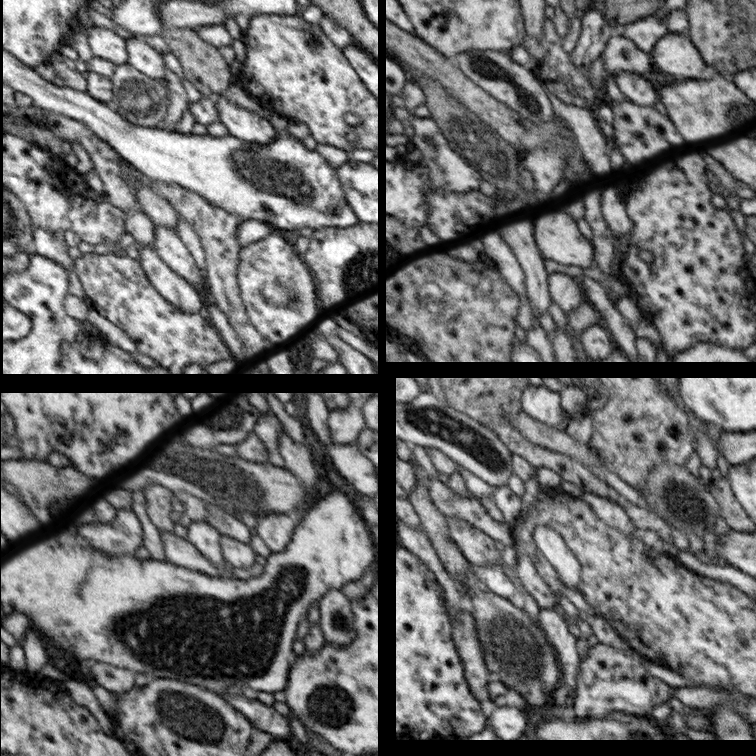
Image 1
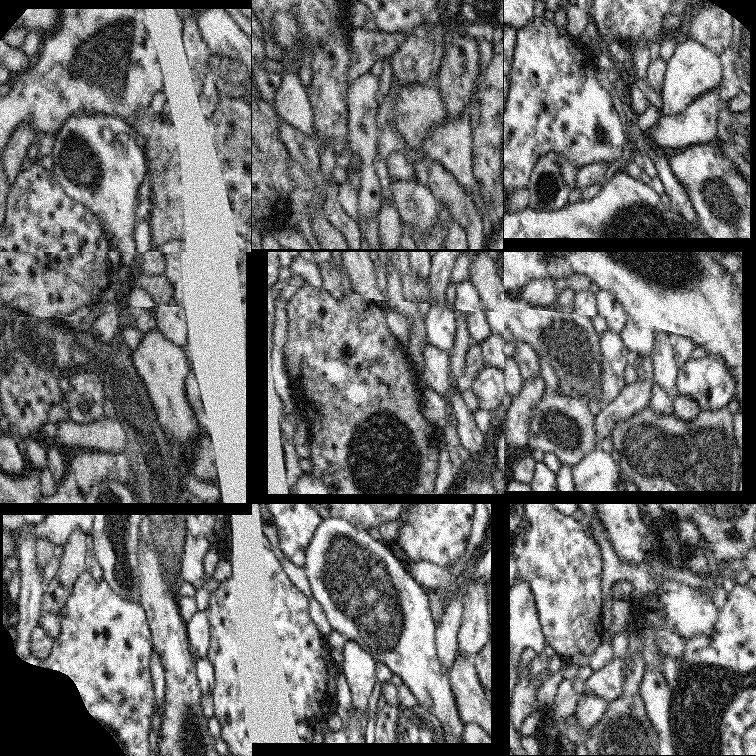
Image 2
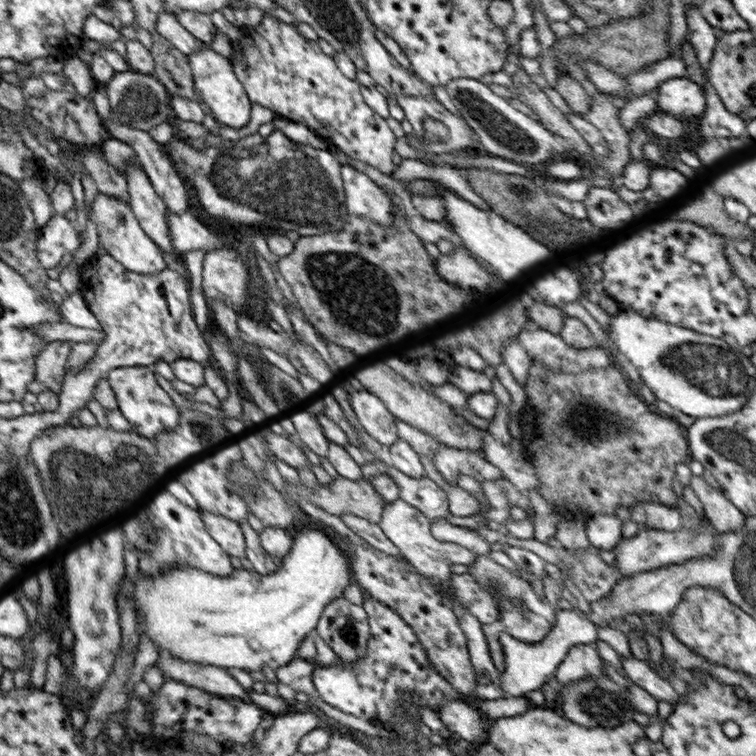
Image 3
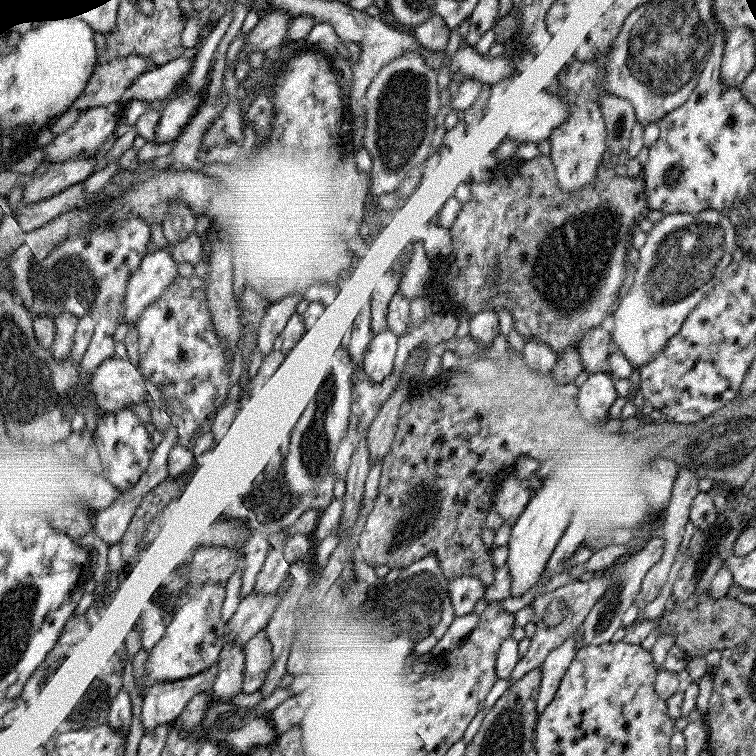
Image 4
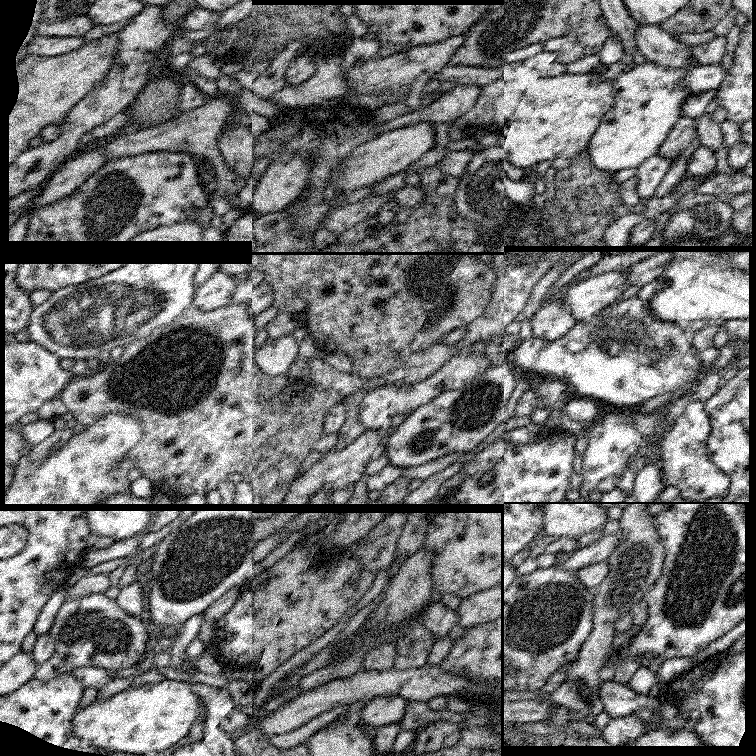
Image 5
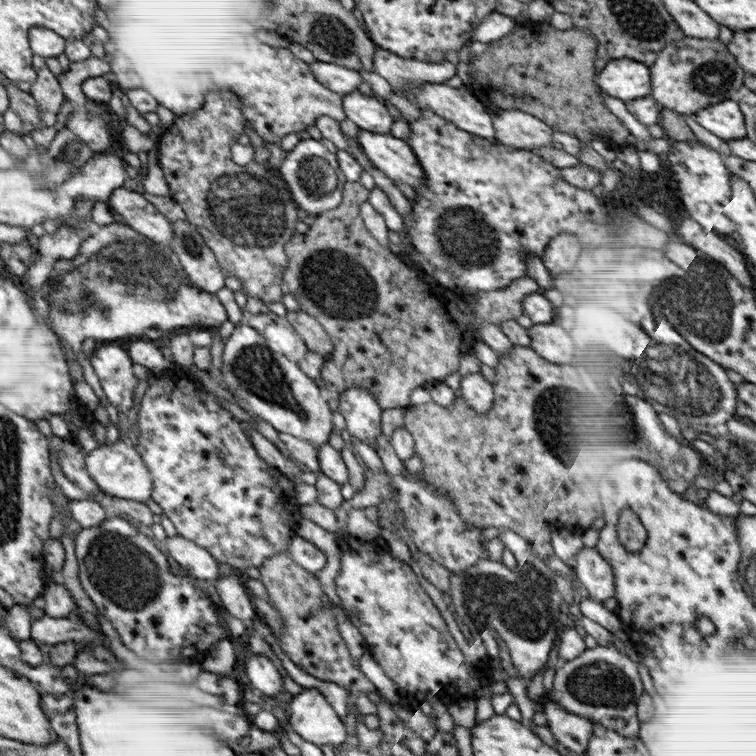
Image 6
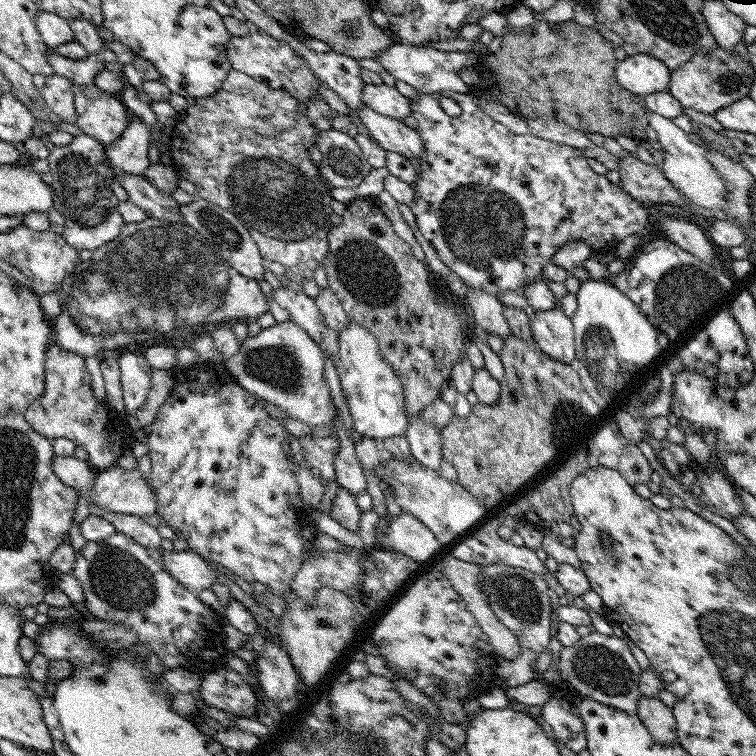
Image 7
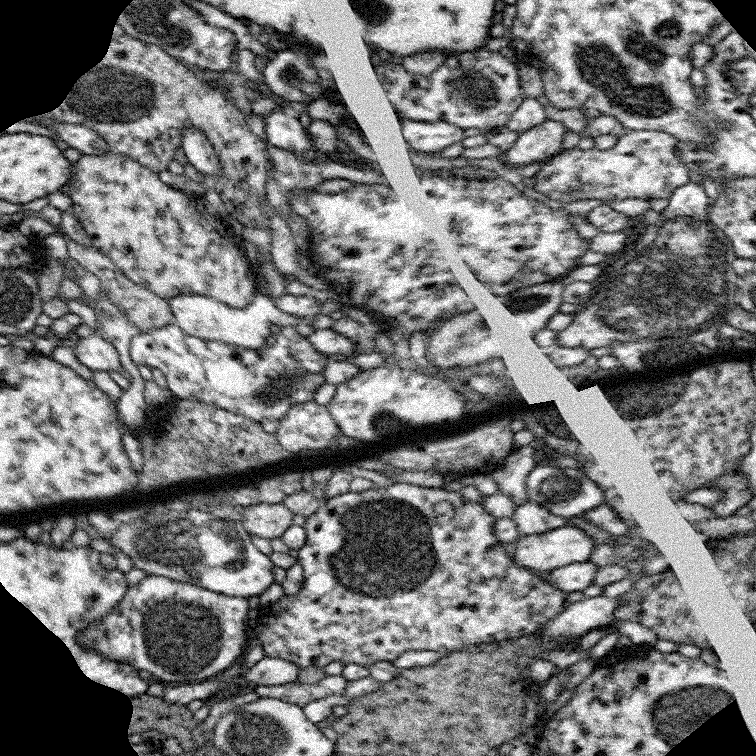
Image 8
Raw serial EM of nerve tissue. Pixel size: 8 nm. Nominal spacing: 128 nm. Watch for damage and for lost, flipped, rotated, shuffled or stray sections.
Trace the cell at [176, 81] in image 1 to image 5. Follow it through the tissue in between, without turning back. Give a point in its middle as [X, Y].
[682, 131]

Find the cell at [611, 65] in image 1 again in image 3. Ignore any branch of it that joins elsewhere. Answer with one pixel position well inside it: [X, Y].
[646, 80]

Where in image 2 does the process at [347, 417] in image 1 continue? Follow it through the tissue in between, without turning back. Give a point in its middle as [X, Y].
[497, 350]

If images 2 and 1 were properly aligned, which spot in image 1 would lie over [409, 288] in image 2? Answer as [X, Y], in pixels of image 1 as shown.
[427, 418]

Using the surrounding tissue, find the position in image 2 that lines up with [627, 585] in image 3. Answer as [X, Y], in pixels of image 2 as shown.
[305, 48]

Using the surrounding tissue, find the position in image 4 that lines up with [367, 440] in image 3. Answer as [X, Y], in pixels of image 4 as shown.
[371, 335]

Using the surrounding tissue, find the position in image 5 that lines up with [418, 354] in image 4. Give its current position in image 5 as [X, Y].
[339, 384]

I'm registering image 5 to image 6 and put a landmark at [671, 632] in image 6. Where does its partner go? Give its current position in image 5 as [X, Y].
[41, 557]

